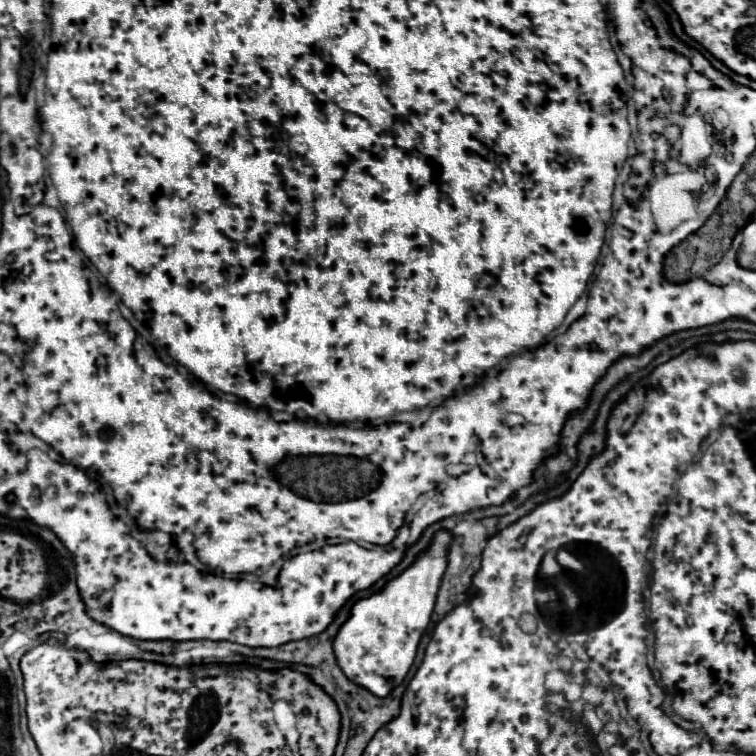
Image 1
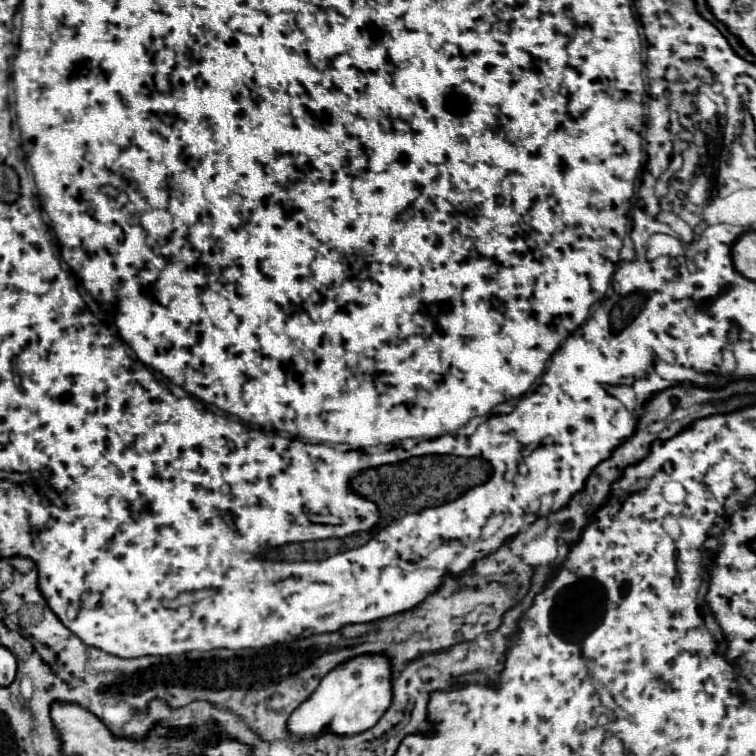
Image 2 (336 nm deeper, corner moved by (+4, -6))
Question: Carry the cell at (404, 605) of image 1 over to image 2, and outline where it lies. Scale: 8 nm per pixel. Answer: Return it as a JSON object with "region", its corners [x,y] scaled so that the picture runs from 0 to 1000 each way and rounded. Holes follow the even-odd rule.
{"region":[[[475,866],[475,872],[464,872],[459,882],[443,882],[443,888],[438,888],[438,893],[430,893],[425,898],[417,917],[380,954],[385,972],[393,978],[406,978],[406,975],[422,972],[430,964],[438,964],[446,972],[470,972],[470,970],[491,964],[520,927],[520,898],[517,896],[520,896],[520,888],[517,888],[517,877],[512,877],[512,866]]]}

